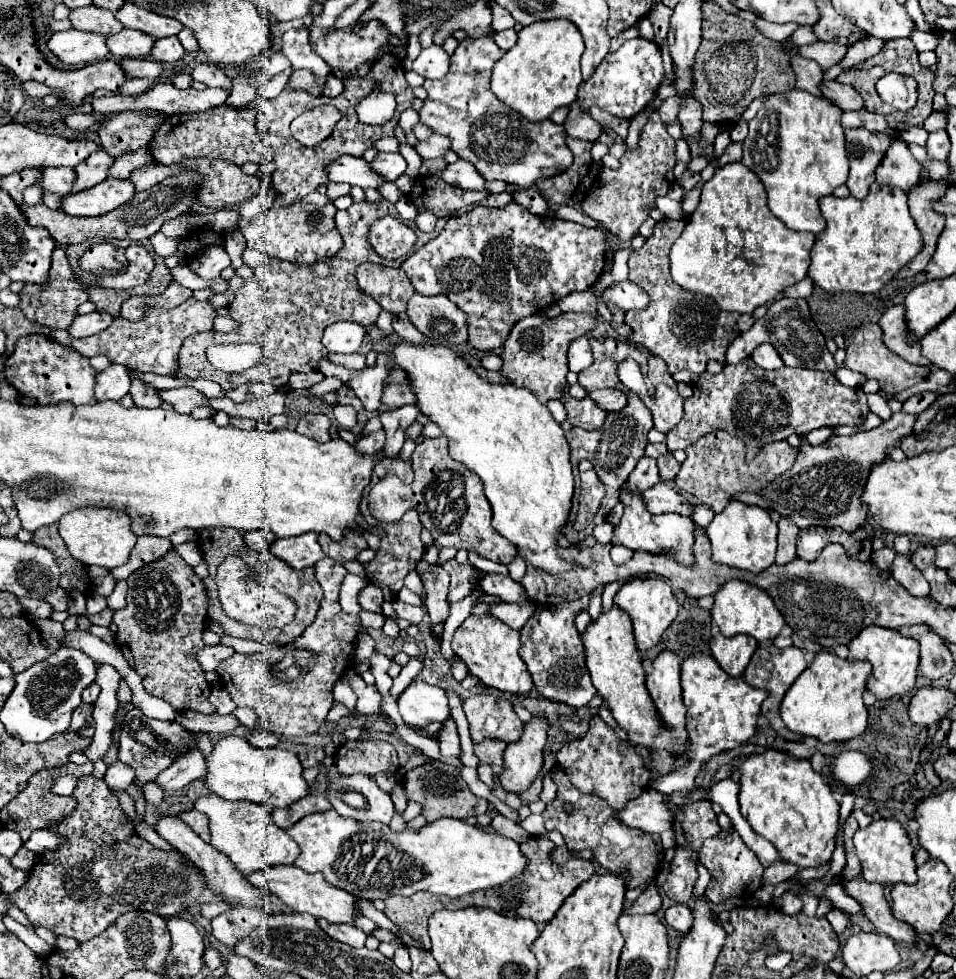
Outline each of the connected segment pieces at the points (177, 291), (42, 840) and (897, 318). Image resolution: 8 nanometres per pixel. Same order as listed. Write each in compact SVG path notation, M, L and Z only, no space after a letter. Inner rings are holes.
M176 281L170 283L170 287L166 289L166 297L142 297L142 307L144 305L160 305L160 307L176 307L180 303L184 303L188 297L192 297L190 289L184 289L182 285L178 285Z
M46 829L42 831L34 831L30 835L30 839L24 843L26 849L34 851L34 853L44 853L46 849L56 849L56 845L62 841L62 837L54 835L54 833L48 833Z
M892 305L884 311L884 315L880 317L878 321L880 329L882 329L882 341L884 345L900 355L902 359L906 359L908 363L914 363L914 365L922 365L922 367L930 367L932 369L932 363L922 357L920 353L920 345L910 345L904 337L904 307L902 305Z

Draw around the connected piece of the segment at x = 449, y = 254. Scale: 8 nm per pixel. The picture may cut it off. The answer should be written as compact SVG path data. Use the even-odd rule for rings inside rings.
M514 201L498 209L478 205L470 213L450 217L440 235L410 255L402 263L402 269L420 295L446 295L466 313L468 343L476 351L498 353L520 319L536 315L548 305L558 303L564 295L586 291L596 283L606 263L604 239L606 231L602 227L586 229L578 223L568 223L556 217L538 217Z

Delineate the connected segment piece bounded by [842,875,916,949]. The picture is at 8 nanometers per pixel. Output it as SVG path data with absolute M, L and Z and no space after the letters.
M862 875L852 877L842 883L842 889L846 895L856 899L860 907L864 909L864 915L870 919L870 923L884 935L892 937L896 943L902 943L910 949L916 949L916 933L910 925L904 921L894 919L890 905L884 899L882 885L880 883L868 883L862 879Z

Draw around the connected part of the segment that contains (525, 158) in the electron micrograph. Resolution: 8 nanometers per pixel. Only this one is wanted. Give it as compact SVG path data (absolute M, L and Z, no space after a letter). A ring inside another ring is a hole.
M492 37L466 39L458 45L450 57L450 69L446 77L424 81L428 99L418 111L420 123L434 133L450 137L450 149L464 161L472 163L476 171L486 179L500 179L518 189L528 189L542 177L554 177L568 169L574 161L572 151L566 147L564 127L548 121L530 123L514 109L504 105L490 91L490 75L496 61L504 51Z

